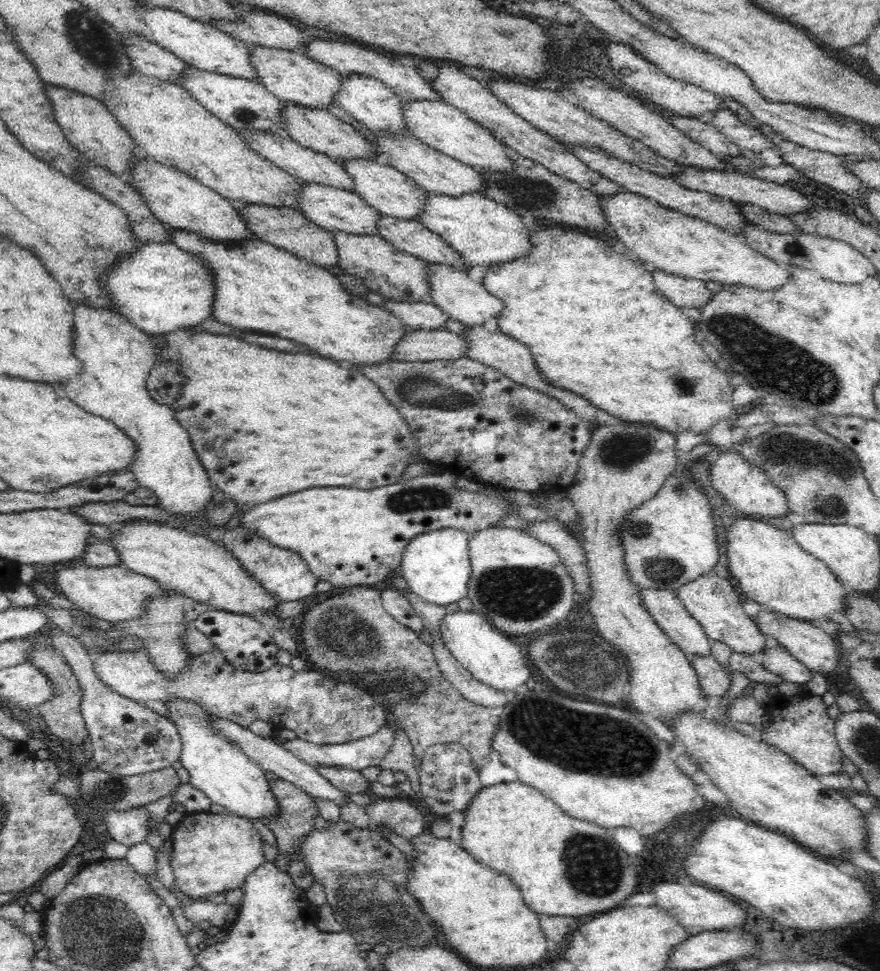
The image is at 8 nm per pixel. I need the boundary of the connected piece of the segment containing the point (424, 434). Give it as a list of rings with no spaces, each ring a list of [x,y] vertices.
[[[457,358],[456,360],[437,360],[430,362],[400,362],[386,361],[376,365],[350,366],[356,367],[360,374],[370,378],[379,386],[380,392],[387,398],[387,401],[399,410],[399,415],[411,426],[412,436],[417,440],[419,454],[434,462],[436,467],[444,469],[452,475],[460,476],[475,482],[488,482],[501,489],[524,490],[524,492],[546,491],[558,492],[568,488],[574,482],[575,474],[579,468],[579,460],[583,455],[586,445],[590,442],[590,428],[587,421],[581,419],[578,414],[568,407],[565,407],[558,399],[540,392],[538,389],[514,382],[511,378],[504,376],[499,370],[486,366],[483,362],[471,358]]]

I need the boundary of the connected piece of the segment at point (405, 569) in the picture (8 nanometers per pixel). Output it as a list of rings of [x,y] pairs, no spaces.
[[[457,528],[427,530],[415,536],[404,547],[398,575],[406,580],[410,591],[421,596],[426,602],[438,606],[458,602],[467,596],[471,575],[468,537],[466,531]]]

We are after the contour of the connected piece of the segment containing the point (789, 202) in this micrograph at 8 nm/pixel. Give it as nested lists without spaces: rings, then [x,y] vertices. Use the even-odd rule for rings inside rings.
[[[679,165],[679,169],[680,172],[676,173],[673,179],[682,186],[688,187],[690,190],[712,194],[718,198],[728,199],[738,205],[752,204],[754,206],[760,206],[760,208],[766,210],[768,213],[784,216],[796,216],[796,214],[808,212],[808,210],[814,210],[817,207],[816,204],[806,198],[806,196],[800,194],[796,189],[768,180],[752,178],[738,171],[706,170],[700,169],[696,165]]]

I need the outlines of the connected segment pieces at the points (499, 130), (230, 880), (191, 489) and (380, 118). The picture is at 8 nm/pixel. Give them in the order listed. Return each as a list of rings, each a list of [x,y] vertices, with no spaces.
[[[449,65],[438,66],[438,75],[431,82],[431,87],[438,93],[438,96],[446,104],[455,106],[460,109],[464,114],[468,115],[468,118],[472,119],[472,122],[482,125],[487,128],[494,138],[497,138],[502,144],[506,145],[512,152],[533,160],[536,164],[545,166],[552,174],[568,178],[582,188],[591,190],[598,196],[616,196],[616,194],[622,194],[626,191],[623,186],[617,185],[615,182],[608,180],[602,174],[598,174],[595,170],[588,168],[579,158],[576,158],[575,154],[571,153],[571,150],[560,143],[558,139],[546,134],[543,130],[538,130],[536,127],[529,125],[521,116],[518,116],[509,106],[506,106],[503,102],[500,102],[496,95],[491,93],[490,86],[484,86],[484,83],[479,82],[477,79],[466,75],[464,72]]]
[[[185,812],[172,831],[171,841],[168,860],[174,873],[175,886],[191,899],[208,898],[211,894],[241,887],[248,875],[266,862],[260,833],[251,820],[234,814]]]
[[[74,304],[73,342],[73,355],[82,363],[82,372],[62,381],[61,384],[58,383],[59,392],[75,402],[76,406],[88,410],[90,414],[110,420],[133,440],[135,459],[131,464],[130,473],[134,475],[139,486],[154,492],[154,496],[158,498],[155,506],[163,508],[171,516],[181,516],[189,522],[200,524],[204,518],[204,508],[212,496],[210,477],[196,456],[188,431],[175,419],[175,408],[150,398],[146,388],[149,372],[155,364],[155,356],[163,340],[140,331],[116,311]]]
[[[358,73],[342,76],[340,88],[335,92],[333,102],[342,110],[351,114],[363,126],[376,133],[392,133],[392,135],[410,135],[405,127],[402,114],[403,103],[400,97],[380,80]]]

